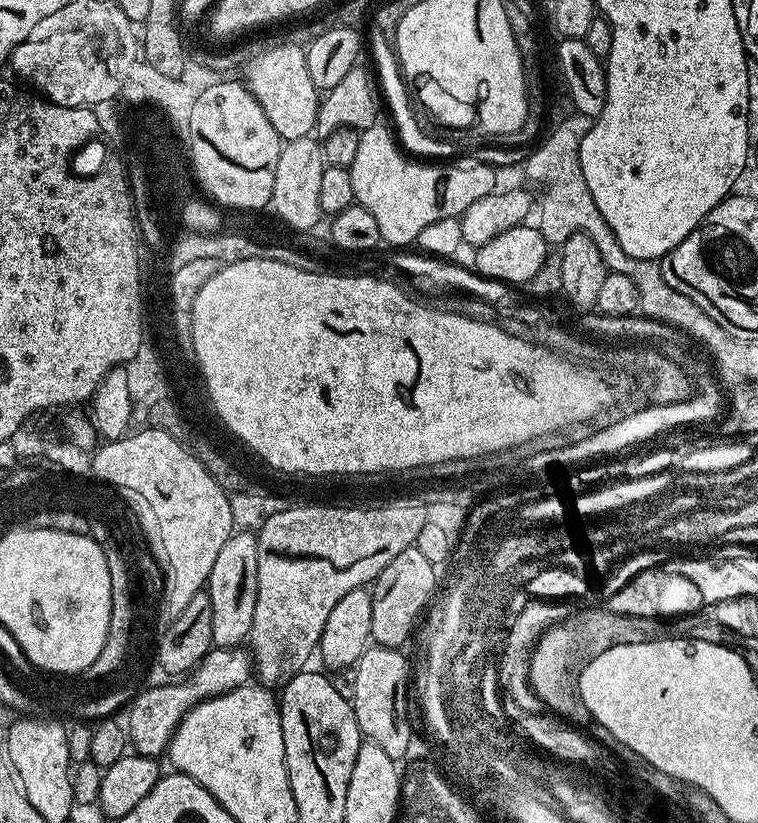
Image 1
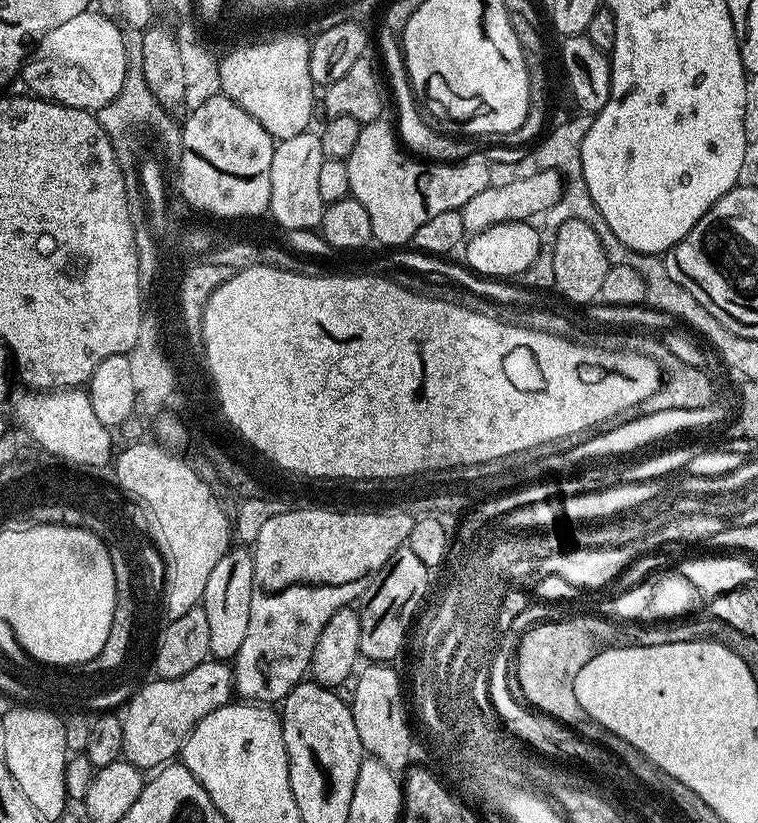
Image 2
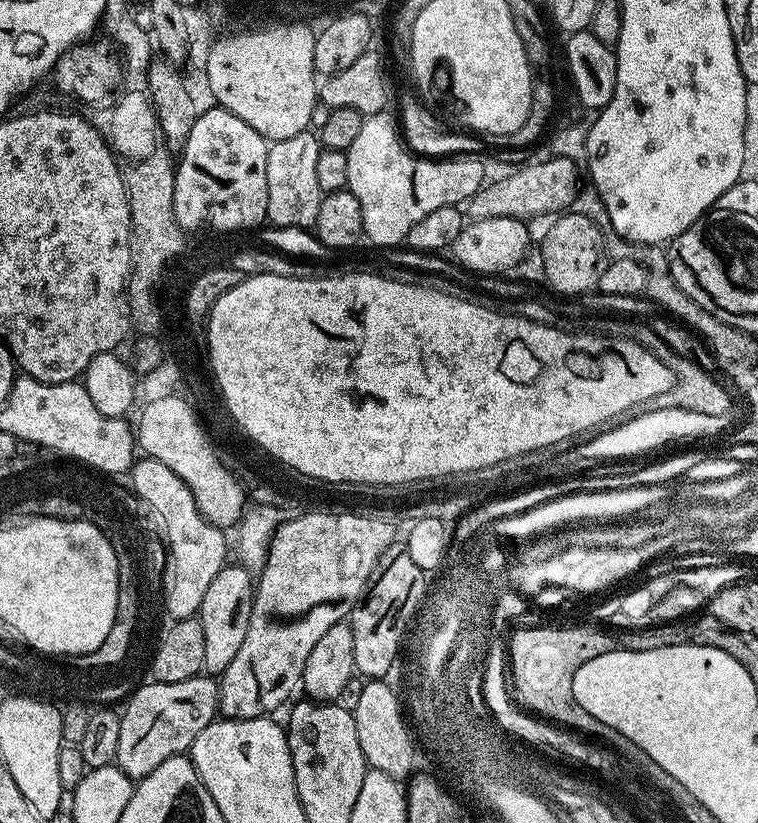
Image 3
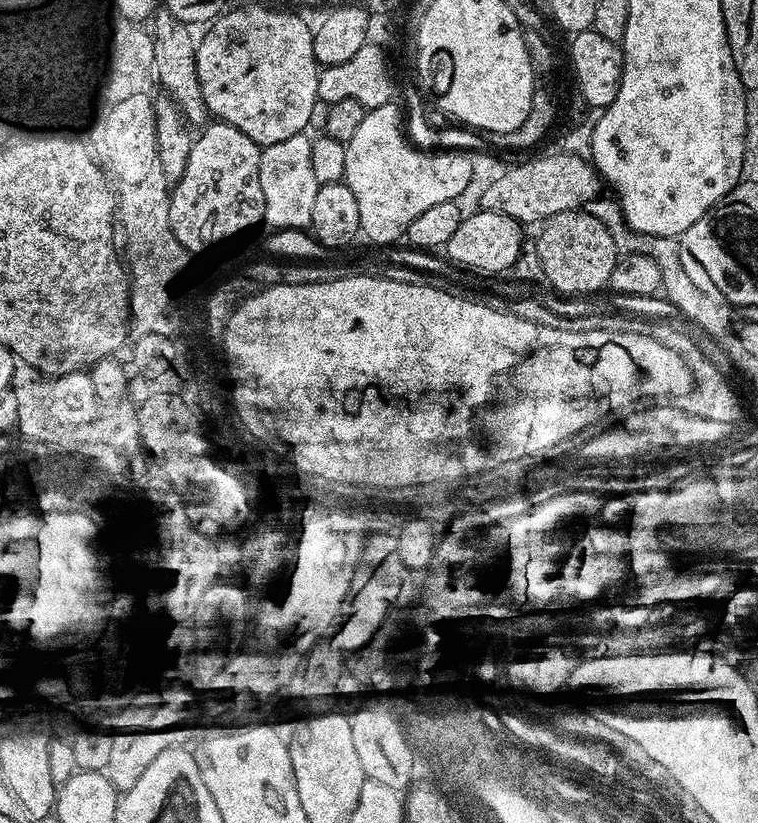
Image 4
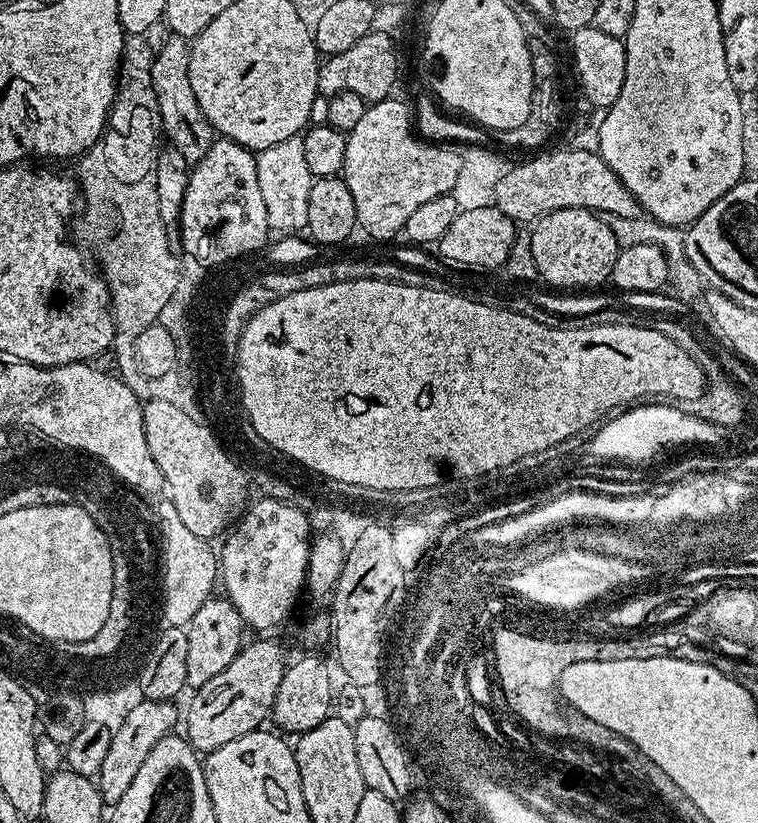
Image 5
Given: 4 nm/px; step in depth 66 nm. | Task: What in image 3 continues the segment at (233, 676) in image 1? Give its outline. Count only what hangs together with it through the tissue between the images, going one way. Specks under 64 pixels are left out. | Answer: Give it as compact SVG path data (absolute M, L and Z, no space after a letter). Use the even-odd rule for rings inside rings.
M211 675L186 678L186 682L144 682L127 697L120 712L116 767L134 782L166 762L166 758L187 753L194 738L217 719L220 686Z

